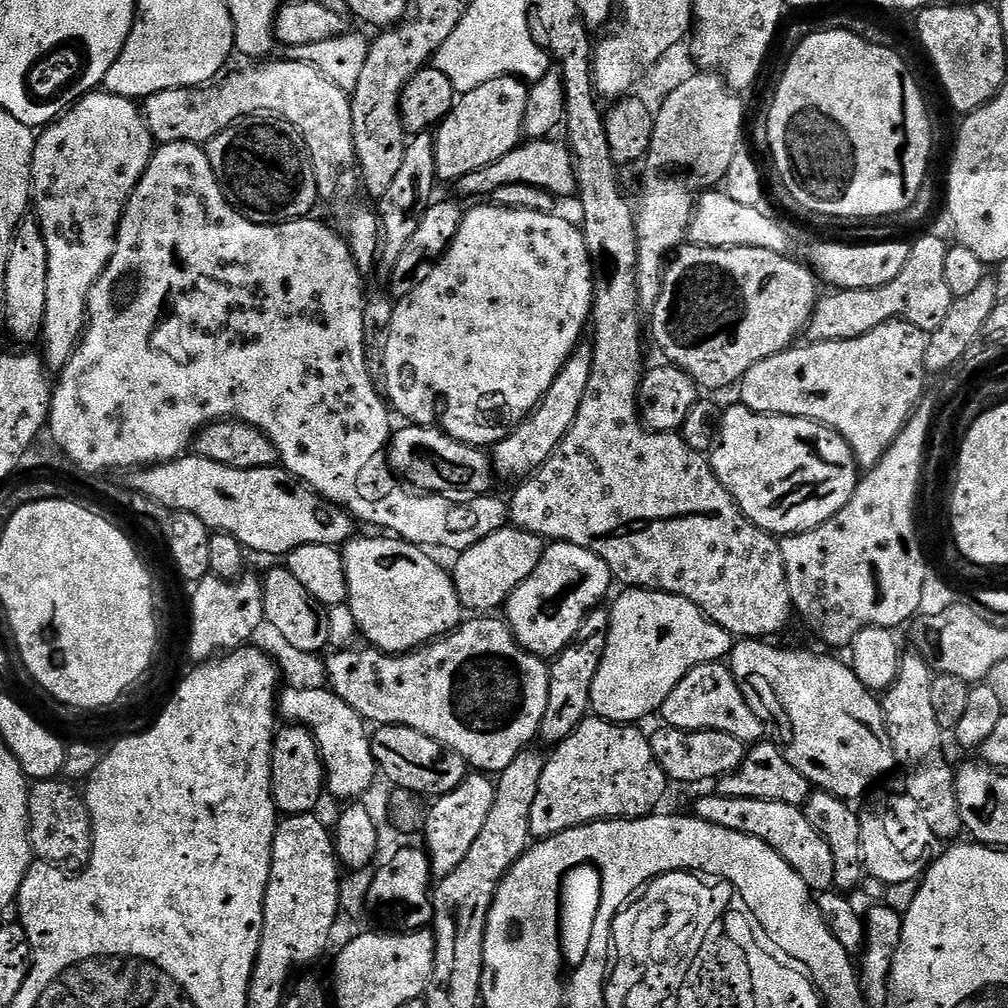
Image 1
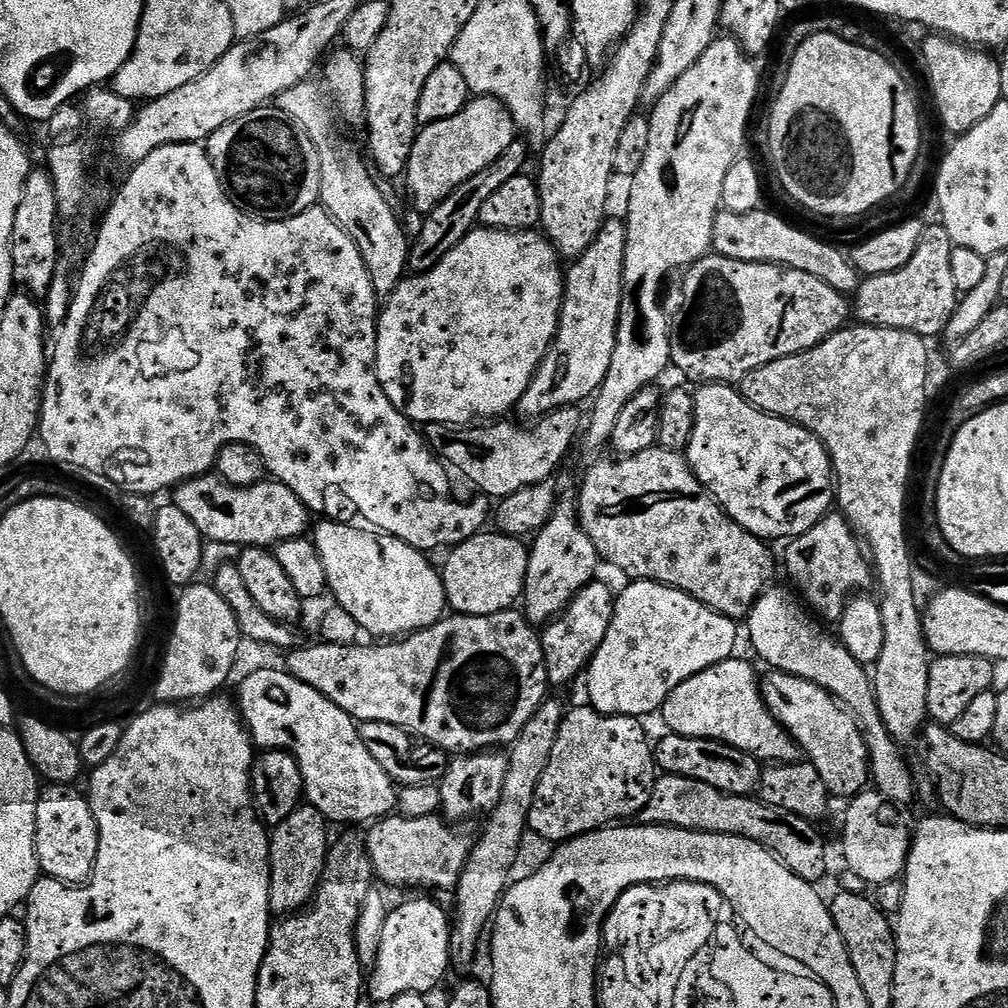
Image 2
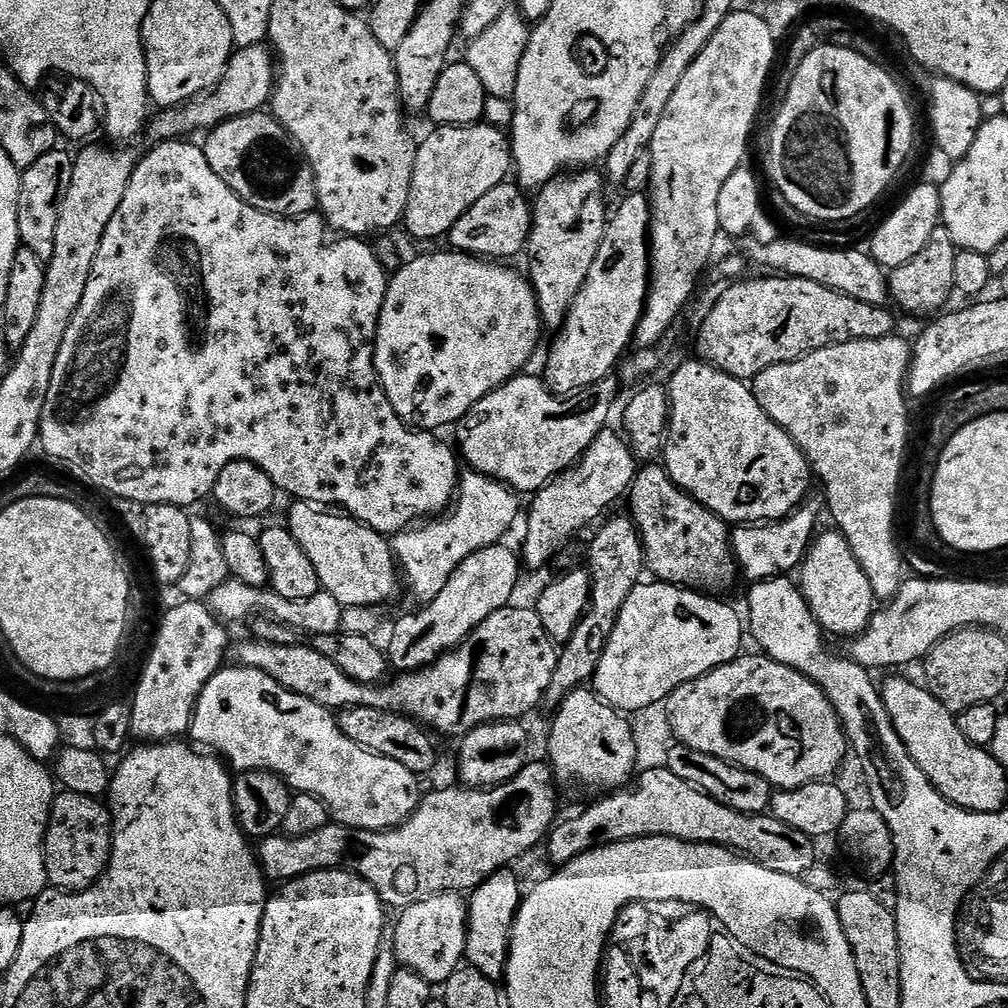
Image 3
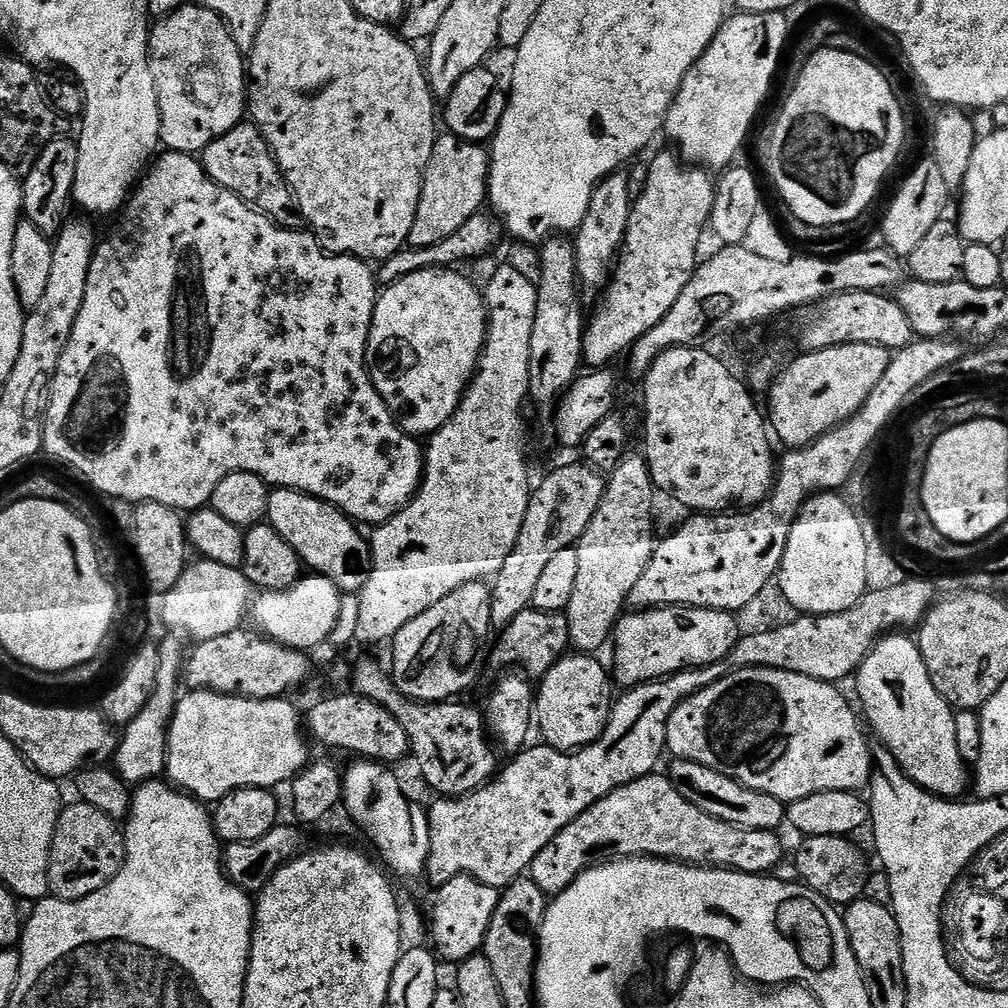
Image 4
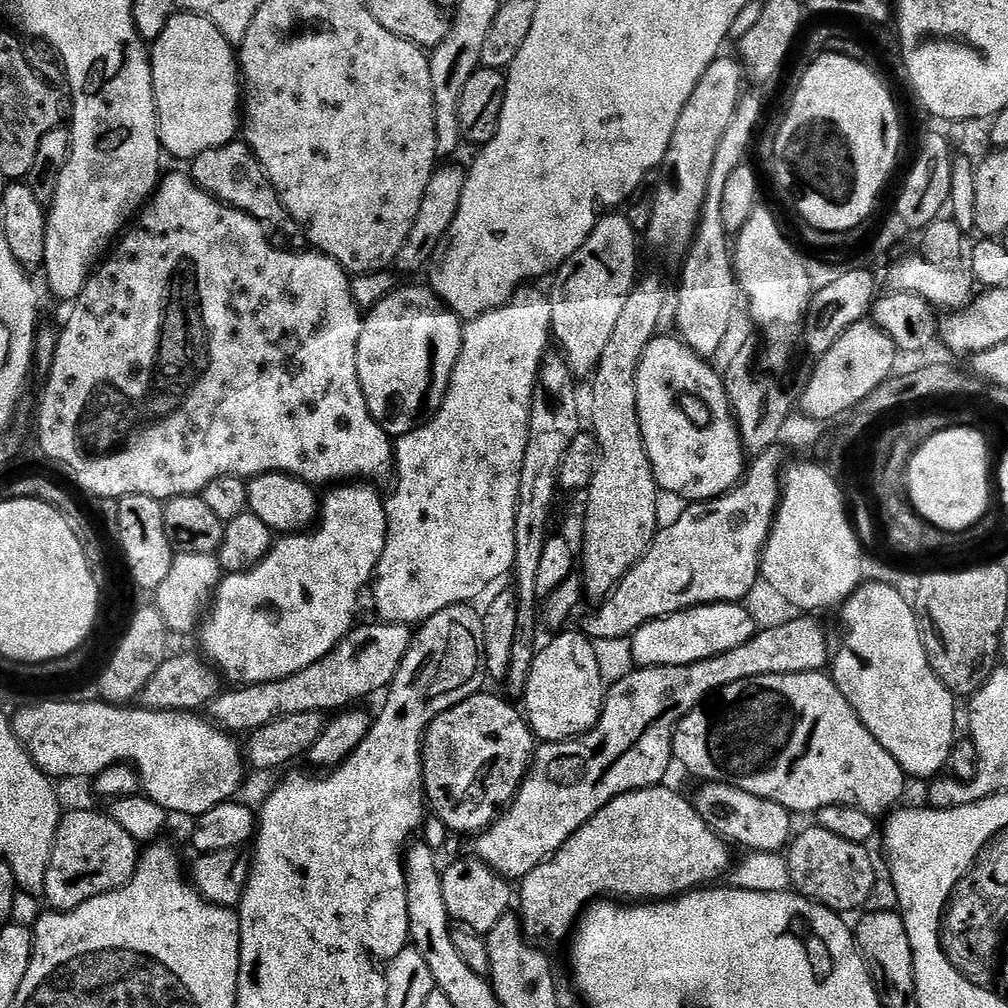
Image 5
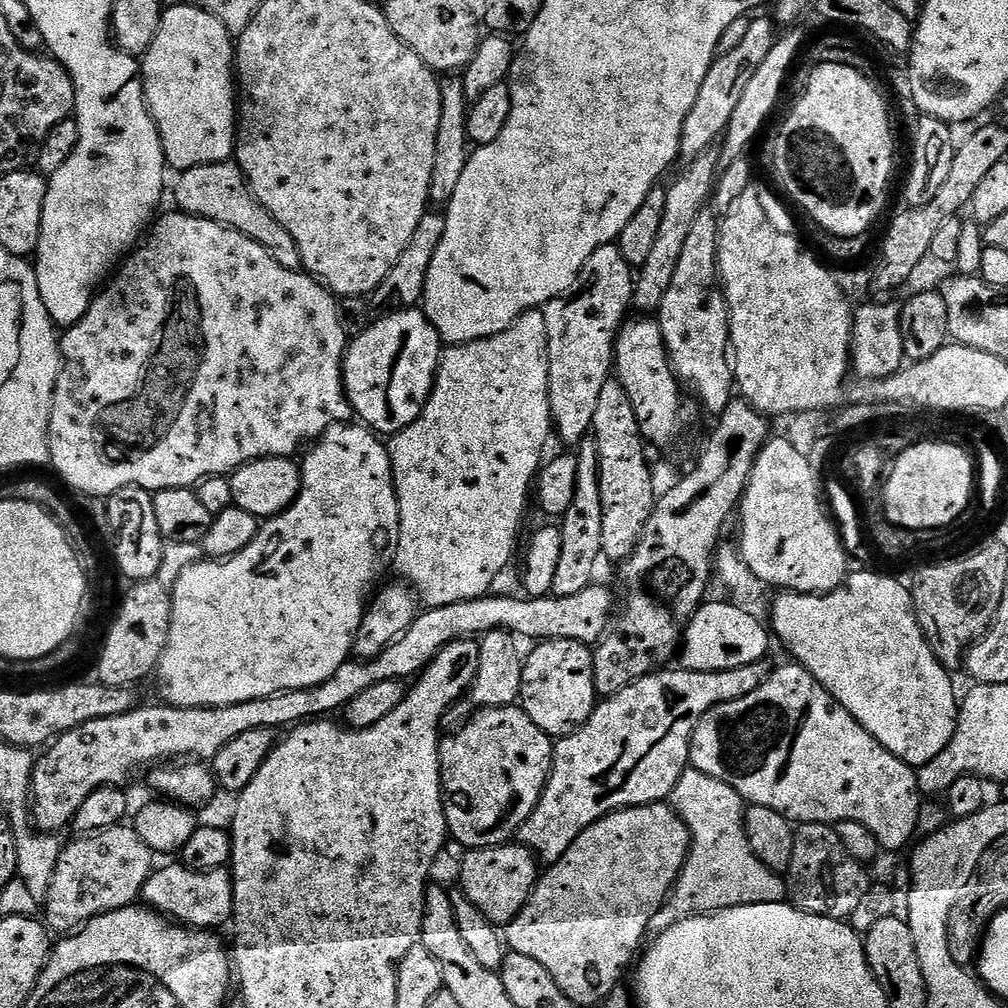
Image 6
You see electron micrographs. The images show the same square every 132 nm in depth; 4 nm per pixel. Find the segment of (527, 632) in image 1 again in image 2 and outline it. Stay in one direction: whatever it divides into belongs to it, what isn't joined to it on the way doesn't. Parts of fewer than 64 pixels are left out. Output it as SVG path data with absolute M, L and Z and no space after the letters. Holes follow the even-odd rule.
M572 487L561 491L551 518L535 533L530 544L522 597L522 611L528 621L533 626L543 626L555 620L576 597L578 590L582 590L582 586L597 579L596 567L601 567L601 564L594 542L590 542L586 530L582 530L580 525L577 489Z

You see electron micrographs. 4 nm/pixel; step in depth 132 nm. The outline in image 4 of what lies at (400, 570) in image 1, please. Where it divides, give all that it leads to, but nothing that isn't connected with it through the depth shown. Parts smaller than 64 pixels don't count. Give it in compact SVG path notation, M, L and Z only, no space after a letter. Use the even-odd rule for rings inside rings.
M272 488L268 493L266 520L274 530L278 530L278 534L282 534L282 538L286 538L286 542L290 542L290 546L294 546L305 569L311 570L317 576L326 577L341 593L358 594L364 589L364 584L372 573L372 550L369 541L359 532L361 529L334 505L293 488Z

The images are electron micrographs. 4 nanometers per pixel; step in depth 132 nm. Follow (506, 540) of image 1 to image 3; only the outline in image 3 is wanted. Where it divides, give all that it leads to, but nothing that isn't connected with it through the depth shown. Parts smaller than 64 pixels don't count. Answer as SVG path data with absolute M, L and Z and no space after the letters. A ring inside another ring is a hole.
M504 542L491 544L470 554L470 558L450 574L450 582L442 586L442 594L427 601L421 612L412 612L393 626L392 637L386 643L386 655L389 665L397 673L417 672L430 666L445 652L457 648L479 624L490 618L490 614L513 603L512 595L522 573L522 560L506 545Z

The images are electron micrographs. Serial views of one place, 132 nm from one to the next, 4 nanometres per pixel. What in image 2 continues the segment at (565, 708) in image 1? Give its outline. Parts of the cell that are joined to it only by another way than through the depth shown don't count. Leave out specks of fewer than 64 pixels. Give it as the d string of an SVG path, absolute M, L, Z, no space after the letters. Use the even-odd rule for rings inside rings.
M597 578L582 586L567 608L555 620L543 625L540 632L542 654L546 658L548 682L553 689L564 688L587 673L594 654L598 654L598 646L602 646L602 638L606 638L606 630L610 630L617 593L602 580Z

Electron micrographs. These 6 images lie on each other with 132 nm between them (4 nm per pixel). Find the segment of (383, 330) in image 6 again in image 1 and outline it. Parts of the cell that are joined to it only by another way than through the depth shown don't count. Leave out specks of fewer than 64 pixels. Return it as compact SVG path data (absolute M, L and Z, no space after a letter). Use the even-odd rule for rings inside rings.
M480 202L477 208L468 208L454 242L444 251L444 256L430 270L430 274L410 294L395 301L394 318L390 322L390 342L386 342L384 359L383 387L391 407L405 416L405 421L416 426L435 426L441 428L447 436L453 436L463 444L494 446L506 438L516 425L521 424L540 404L541 398L550 390L550 382L558 378L566 358L581 343L583 334L590 324L592 314L592 289L594 287L594 269L592 255L584 241L583 231L576 228L556 212L539 212L521 208L503 208L495 202Z

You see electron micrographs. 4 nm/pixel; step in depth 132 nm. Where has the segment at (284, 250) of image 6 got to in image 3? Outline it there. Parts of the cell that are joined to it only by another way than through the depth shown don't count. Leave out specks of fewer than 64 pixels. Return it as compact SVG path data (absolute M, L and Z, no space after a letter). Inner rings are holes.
M267 111L234 116L211 129L202 140L210 170L250 206L266 214L295 218L317 207L316 179L292 135Z

